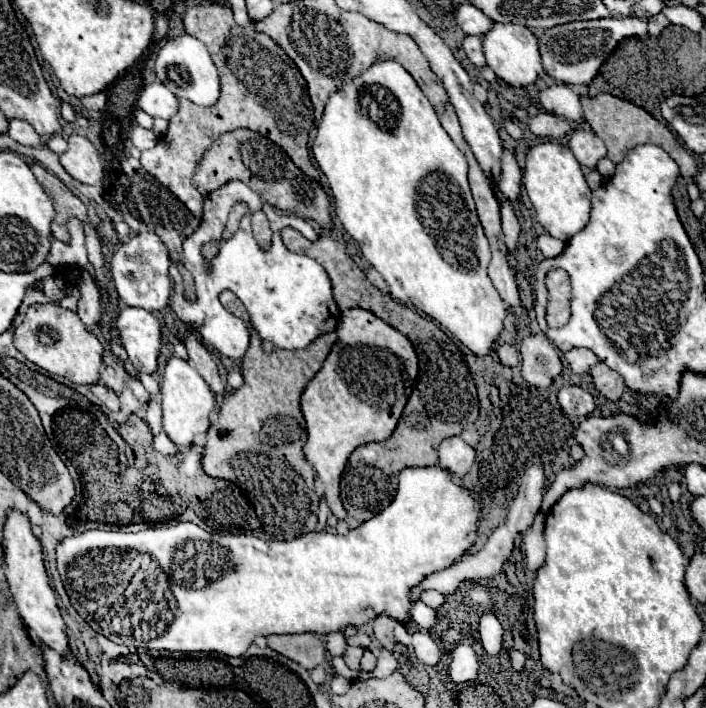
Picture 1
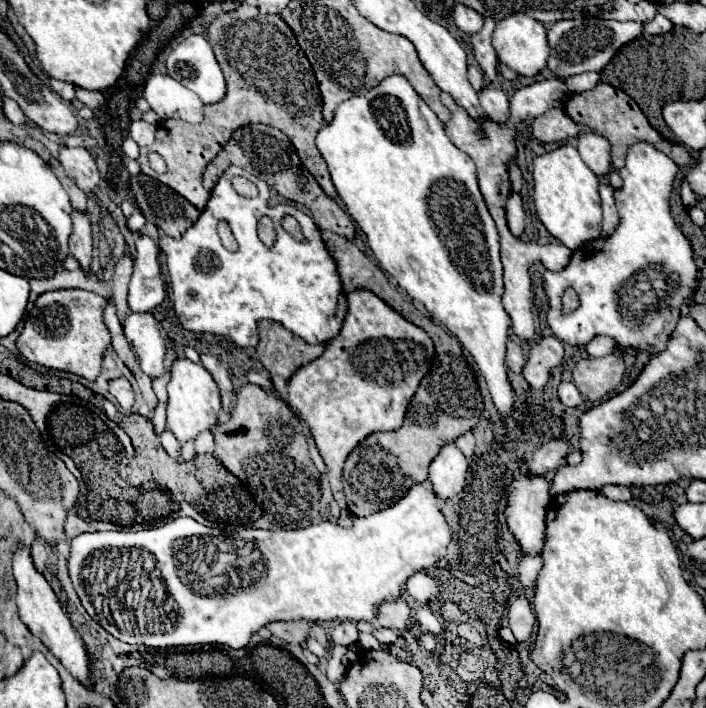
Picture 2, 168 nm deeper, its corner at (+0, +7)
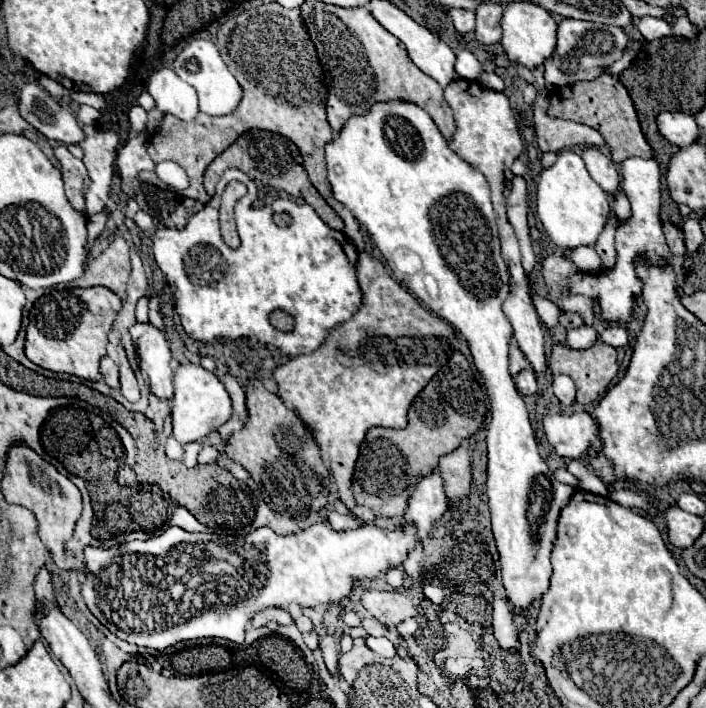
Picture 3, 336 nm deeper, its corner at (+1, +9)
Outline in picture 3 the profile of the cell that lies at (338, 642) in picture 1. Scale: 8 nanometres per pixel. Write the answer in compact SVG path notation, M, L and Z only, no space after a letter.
M317 606L317 608L304 608L303 613L312 621L314 626L319 626L323 621L326 610L325 606Z

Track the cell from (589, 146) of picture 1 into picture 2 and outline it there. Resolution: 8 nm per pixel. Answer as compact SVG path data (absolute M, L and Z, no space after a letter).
M594 132L580 134L578 136L578 152L596 176L604 178L610 172L610 168L612 168L612 164L610 164L610 144L600 134L594 134Z

